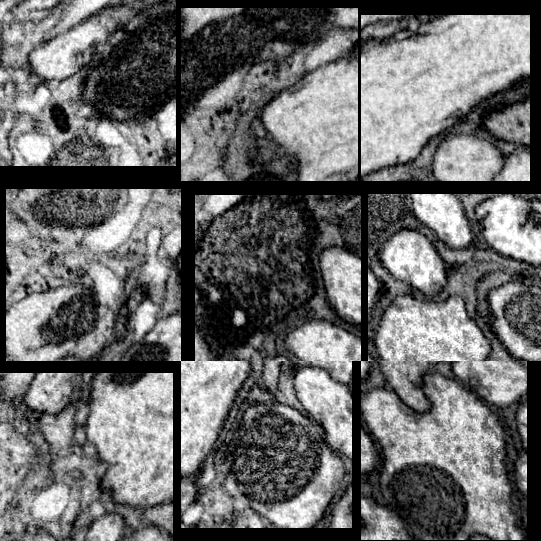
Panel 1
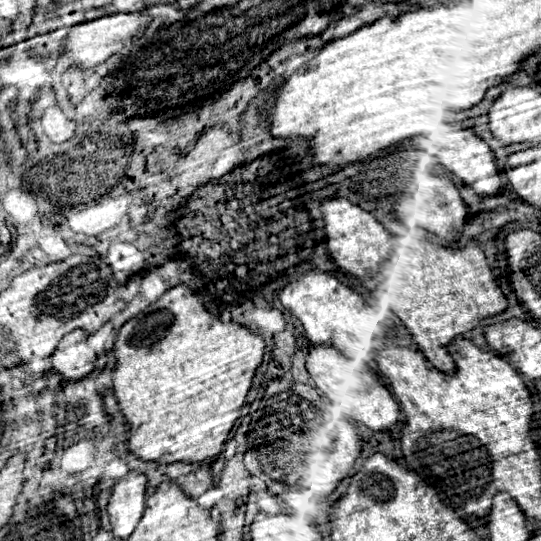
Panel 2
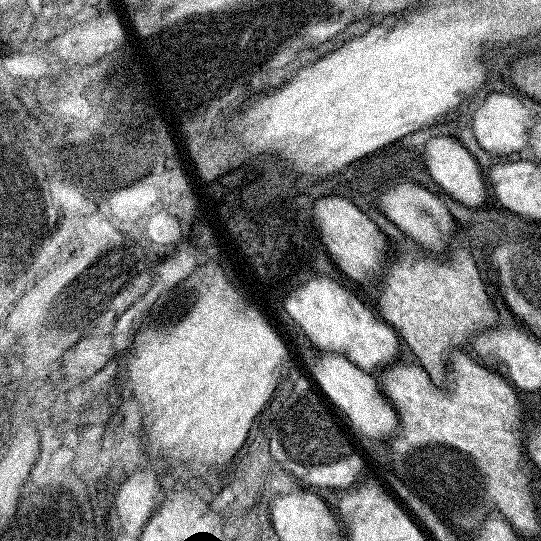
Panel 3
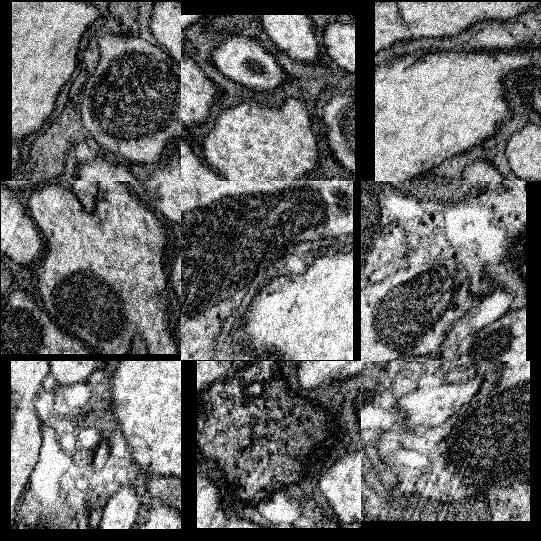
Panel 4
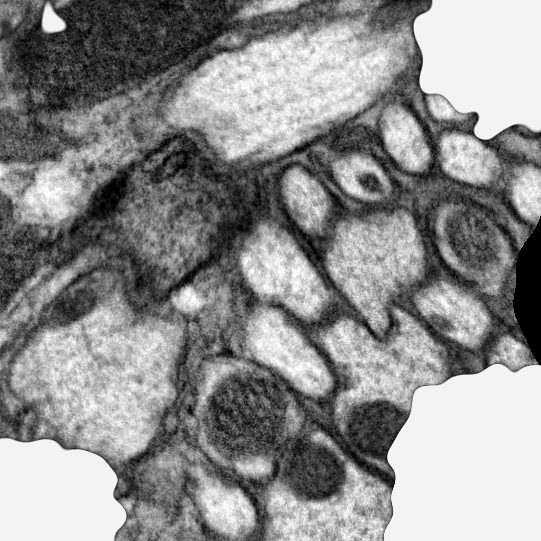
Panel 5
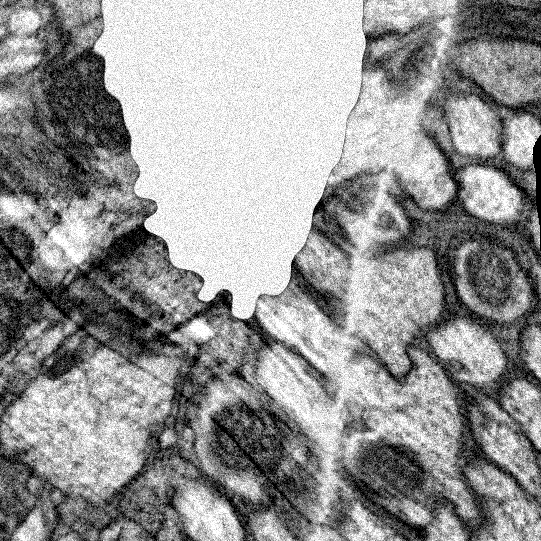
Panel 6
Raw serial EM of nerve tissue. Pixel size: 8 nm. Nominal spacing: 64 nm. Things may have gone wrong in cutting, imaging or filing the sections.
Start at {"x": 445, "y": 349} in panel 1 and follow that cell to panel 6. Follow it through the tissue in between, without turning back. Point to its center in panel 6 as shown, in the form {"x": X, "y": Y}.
{"x": 388, "y": 298}

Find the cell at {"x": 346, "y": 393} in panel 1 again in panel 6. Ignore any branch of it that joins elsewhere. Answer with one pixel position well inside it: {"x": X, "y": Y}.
{"x": 288, "y": 379}

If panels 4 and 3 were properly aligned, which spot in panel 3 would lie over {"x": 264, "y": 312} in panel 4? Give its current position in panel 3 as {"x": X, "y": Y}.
{"x": 233, "y": 130}

